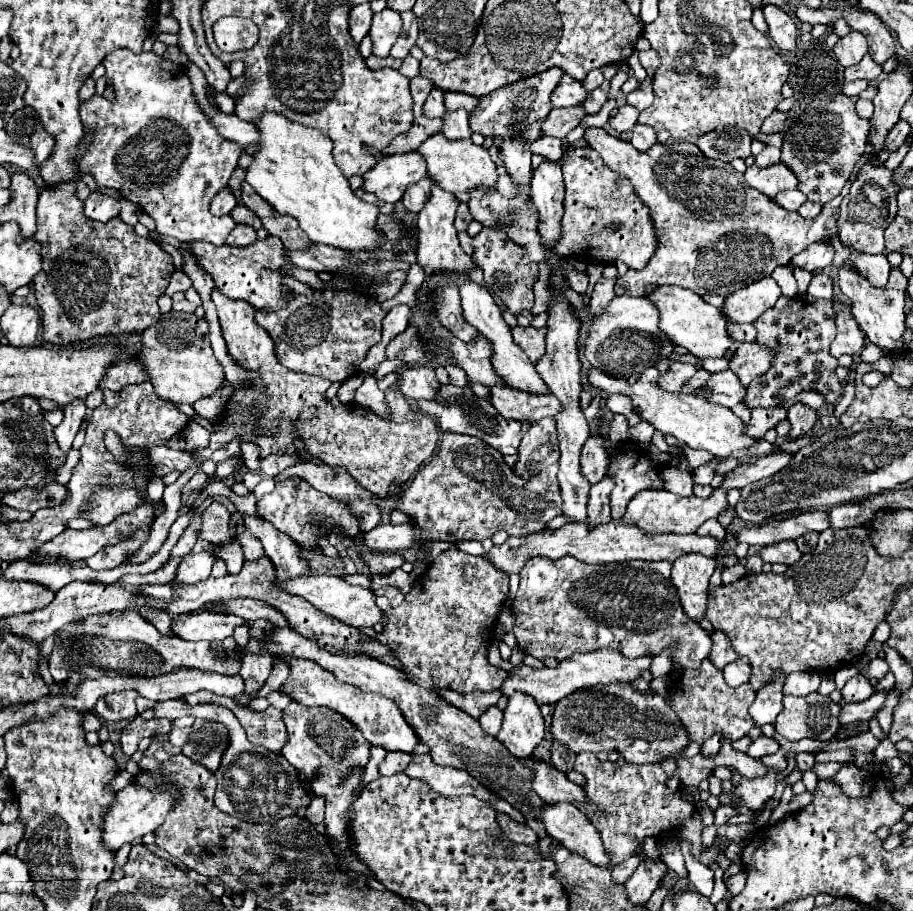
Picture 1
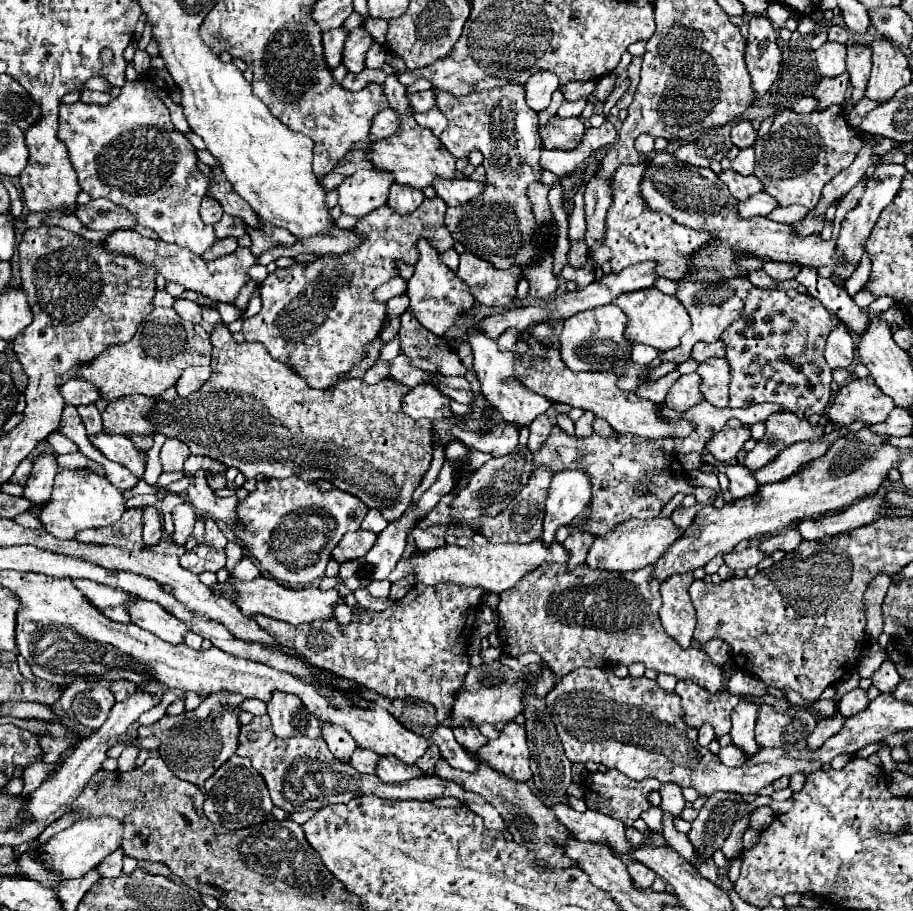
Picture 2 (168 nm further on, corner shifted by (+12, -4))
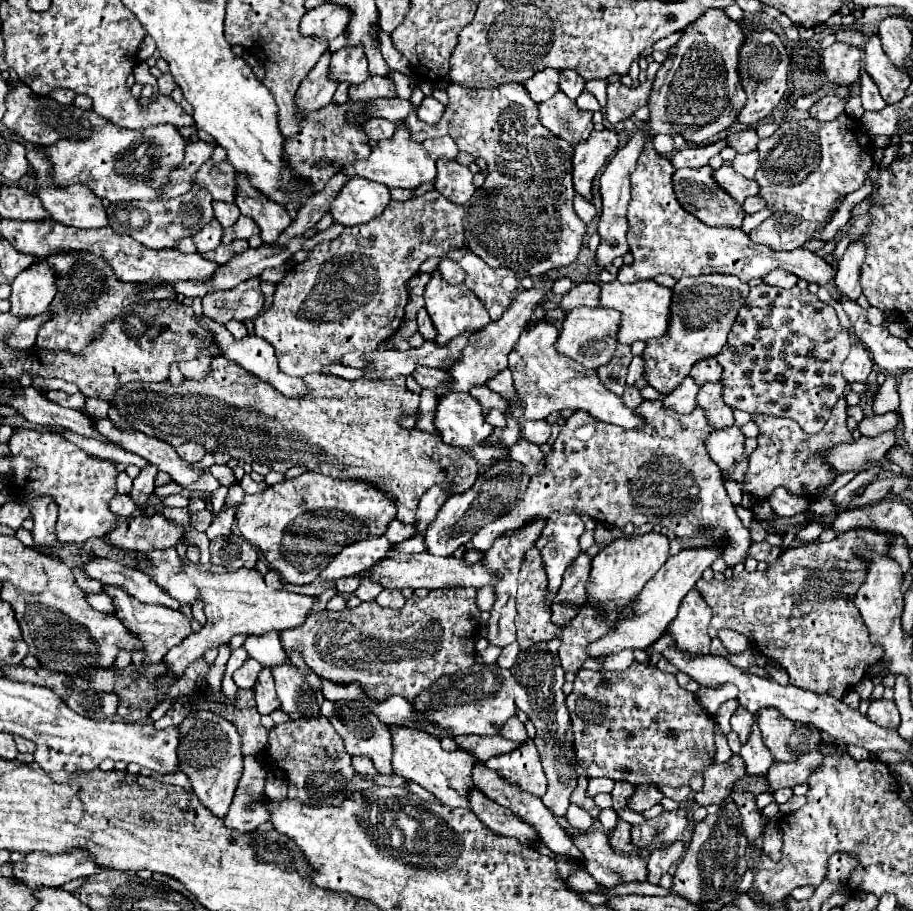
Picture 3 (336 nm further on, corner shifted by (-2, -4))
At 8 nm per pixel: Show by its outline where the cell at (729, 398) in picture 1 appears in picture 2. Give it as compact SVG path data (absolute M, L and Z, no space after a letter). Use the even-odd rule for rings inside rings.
M696 373L682 375L668 389L666 399L664 399L664 403L676 411L688 411L698 401L702 401L702 397L700 397L700 377L696 377Z

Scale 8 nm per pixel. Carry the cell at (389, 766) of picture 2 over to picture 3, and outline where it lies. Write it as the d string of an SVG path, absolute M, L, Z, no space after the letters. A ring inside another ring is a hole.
M350 701L350 703L336 703L336 715L330 719L330 723L334 725L336 733L344 739L346 749L350 755L368 755L378 773L382 775L394 775L392 771L392 737L390 731L384 723L378 721L378 717L374 717L372 713L368 713L366 709L362 709L362 705Z

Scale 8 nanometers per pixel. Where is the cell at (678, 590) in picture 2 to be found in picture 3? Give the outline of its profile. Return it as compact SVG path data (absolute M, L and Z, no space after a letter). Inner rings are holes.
M692 589L678 609L678 617L670 623L668 633L674 637L676 647L692 655L704 655L710 649L708 625L712 619L712 609L706 605L698 589Z

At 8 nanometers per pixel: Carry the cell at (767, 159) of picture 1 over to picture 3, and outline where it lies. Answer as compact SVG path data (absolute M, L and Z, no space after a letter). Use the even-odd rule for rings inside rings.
M756 151L740 153L732 161L732 167L738 169L738 173L744 175L744 177L748 177L748 179L754 179L754 173L756 173L758 165L760 165L760 161L758 161L758 153Z

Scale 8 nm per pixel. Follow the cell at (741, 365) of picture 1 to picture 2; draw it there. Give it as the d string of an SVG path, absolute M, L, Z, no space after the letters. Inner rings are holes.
M708 359L696 369L700 375L700 393L714 407L728 405L728 361Z

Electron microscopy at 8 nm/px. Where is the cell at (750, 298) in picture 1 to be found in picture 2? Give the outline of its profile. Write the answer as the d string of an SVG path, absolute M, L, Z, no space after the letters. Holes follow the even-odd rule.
M734 277L734 279L722 279L716 283L710 281L680 281L678 289L676 289L676 299L684 305L684 309L690 315L692 327L682 335L682 343L676 349L664 351L660 353L662 361L672 361L672 363L682 363L690 357L692 347L698 341L704 343L714 343L718 341L720 333L732 323L736 321L736 317L740 317L740 309L744 307L744 299L748 295L748 289L752 289L754 285L748 281L748 277Z

